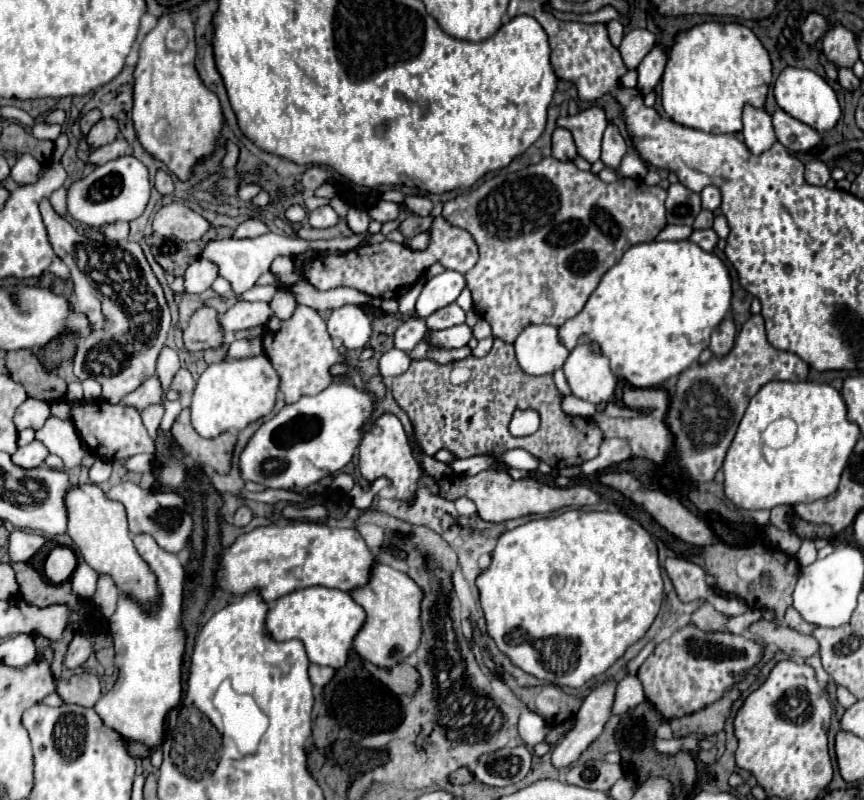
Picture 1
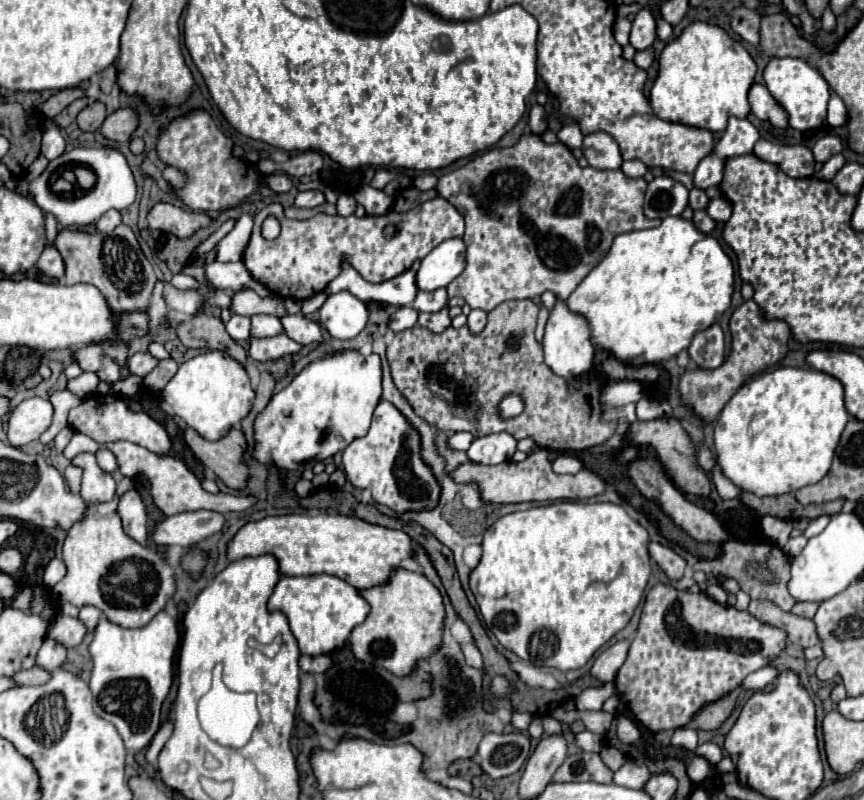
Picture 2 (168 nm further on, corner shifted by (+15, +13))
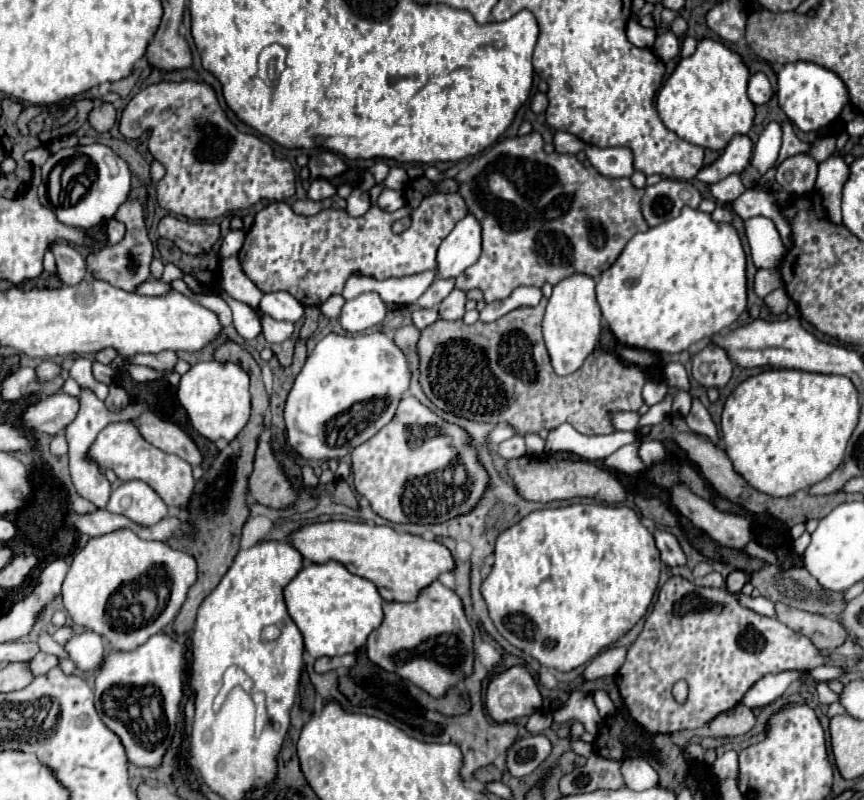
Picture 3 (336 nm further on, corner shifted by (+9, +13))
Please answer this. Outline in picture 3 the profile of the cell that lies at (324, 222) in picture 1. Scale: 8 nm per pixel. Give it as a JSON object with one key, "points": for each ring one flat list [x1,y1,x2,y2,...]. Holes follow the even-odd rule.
{"points":[[313,180,311,188,307,192,309,200,325,200,335,194,335,186,329,180]]}

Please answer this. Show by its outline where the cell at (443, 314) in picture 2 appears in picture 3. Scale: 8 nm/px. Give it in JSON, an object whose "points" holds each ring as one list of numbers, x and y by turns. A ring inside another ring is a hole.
{"points":[[453,290,441,304,439,304,439,318,443,320,459,320,465,314,465,292]]}

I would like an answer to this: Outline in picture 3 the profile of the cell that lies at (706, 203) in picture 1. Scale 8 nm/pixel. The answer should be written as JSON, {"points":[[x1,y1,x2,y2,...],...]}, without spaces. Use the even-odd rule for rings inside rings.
{"points":[[747,134,733,136,733,140,727,144,727,148,721,152,721,156,713,164,701,168,697,178,705,184,715,184,731,174,741,174,751,164,753,148,755,148,755,144]]}

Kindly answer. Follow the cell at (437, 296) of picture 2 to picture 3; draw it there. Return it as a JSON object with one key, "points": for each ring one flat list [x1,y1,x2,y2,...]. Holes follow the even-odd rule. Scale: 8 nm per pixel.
{"points":[[449,278,449,280,435,280,427,290,425,290,425,294,417,300,417,304,421,306,421,308,435,308,437,304,441,304,447,296,449,296,449,292,453,290,453,286,455,286,455,280,453,278]]}

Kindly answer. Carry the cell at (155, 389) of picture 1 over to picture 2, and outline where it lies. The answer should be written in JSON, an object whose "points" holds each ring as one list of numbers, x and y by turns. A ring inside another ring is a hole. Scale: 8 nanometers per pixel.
{"points":[[139,352,139,354,133,354,127,364,129,364,131,374,145,378,159,364,159,360,155,356,151,356,149,352]]}

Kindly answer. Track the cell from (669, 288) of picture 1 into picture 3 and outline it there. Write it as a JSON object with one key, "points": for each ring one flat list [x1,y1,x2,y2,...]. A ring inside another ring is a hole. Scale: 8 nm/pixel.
{"points":[[685,206,681,210,681,214,673,220,667,220,655,228,649,228,647,232,639,232,635,234,627,246,623,248,623,252,619,254,619,258,611,264,611,268,607,268,599,278,597,278,597,302,599,302,599,308,601,308,601,314,603,318,607,320,609,324,609,330,613,332,613,336,625,344,625,346,631,346,631,348,641,348,641,350,649,350,649,352,669,352,669,354,679,354,683,350,689,350,693,344,701,342,701,340,711,340,715,334,719,334,721,330,729,328,737,318,739,314,745,310,747,306,747,278,745,278,745,252,741,248,741,240,735,232,735,228,731,224,715,224,711,220,709,214,701,212,701,210,693,210,689,206]]}

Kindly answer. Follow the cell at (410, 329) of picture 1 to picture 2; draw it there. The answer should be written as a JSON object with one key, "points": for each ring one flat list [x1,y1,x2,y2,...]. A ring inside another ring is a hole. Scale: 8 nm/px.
{"points":[[401,306,389,320,389,328,393,332,401,332,401,330,407,330,407,328,413,328,417,324,417,316,419,312,413,310,411,306]]}

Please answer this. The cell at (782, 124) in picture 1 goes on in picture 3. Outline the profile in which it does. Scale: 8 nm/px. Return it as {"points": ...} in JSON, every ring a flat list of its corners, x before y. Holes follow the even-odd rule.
{"points":[[757,72,749,78,749,88,747,88,747,94,749,94,749,100,757,106,761,104,767,104,769,98,773,96,773,88,771,88,771,82,769,78,763,74,763,72]]}

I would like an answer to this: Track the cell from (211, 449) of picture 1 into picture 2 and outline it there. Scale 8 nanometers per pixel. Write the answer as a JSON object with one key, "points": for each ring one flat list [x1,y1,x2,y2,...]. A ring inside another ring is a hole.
{"points":[[231,428,227,436,211,442,201,438,195,430,185,432,185,440,193,454,211,468,229,488,243,490,249,480,249,468,241,462,241,452,247,448,247,440,239,428]]}

